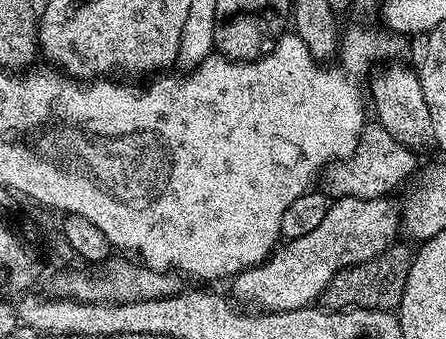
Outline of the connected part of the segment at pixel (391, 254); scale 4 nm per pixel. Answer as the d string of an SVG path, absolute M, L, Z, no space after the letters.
M393 242L377 259L359 263L353 267L343 267L326 285L322 303L329 311L343 311L361 307L367 311L395 312L402 301L402 293L406 289L406 277L410 273L413 248L407 242Z

